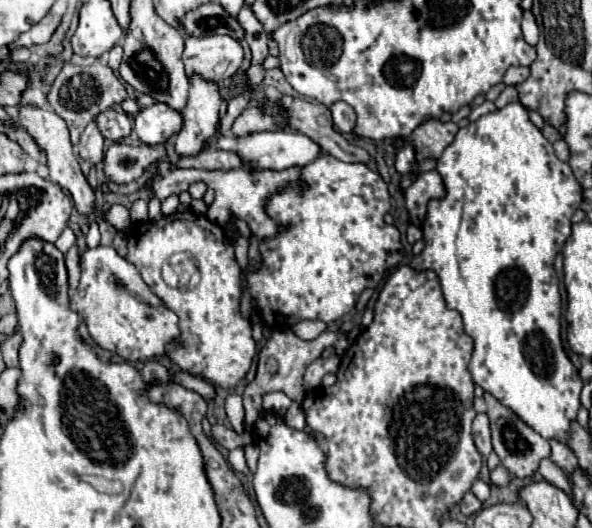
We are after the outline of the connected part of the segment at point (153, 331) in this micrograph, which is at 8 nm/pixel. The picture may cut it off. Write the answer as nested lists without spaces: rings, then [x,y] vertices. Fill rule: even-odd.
[[[96,246],[82,252],[80,268],[82,278],[72,296],[72,308],[84,318],[94,342],[126,362],[164,358],[166,344],[180,336],[178,316],[148,288],[136,266],[122,258],[114,248]]]

